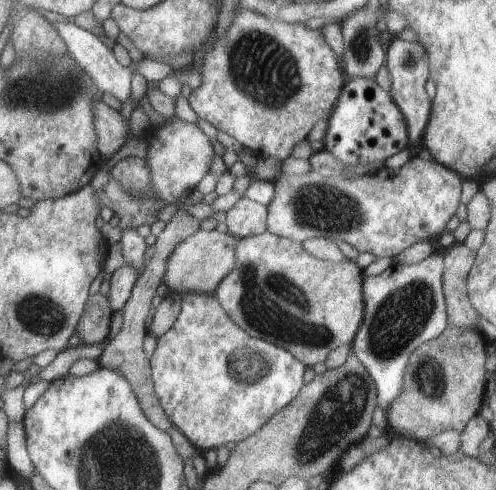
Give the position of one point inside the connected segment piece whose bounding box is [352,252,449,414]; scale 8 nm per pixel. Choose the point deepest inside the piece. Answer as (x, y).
(405, 307)

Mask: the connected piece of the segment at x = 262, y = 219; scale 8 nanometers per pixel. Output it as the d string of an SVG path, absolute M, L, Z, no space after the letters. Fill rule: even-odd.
M243 197L227 212L228 232L239 240L267 231L267 208Z

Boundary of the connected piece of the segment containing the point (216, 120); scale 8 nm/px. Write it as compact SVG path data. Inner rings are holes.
M240 7L234 12L234 20L231 23L232 25L228 28L226 35L220 39L214 36L209 44L205 46L203 54L197 60L201 72L201 86L193 90L188 98L190 107L200 119L208 121L218 131L228 133L230 137L236 139L243 147L249 148L251 153L257 158L268 159L271 157L283 162L289 158L293 146L308 137L310 130L318 120L329 120L347 80L342 61L334 53L334 50L330 48L326 38L321 34L321 30L309 28L305 23L286 23L279 19L271 19L249 7Z

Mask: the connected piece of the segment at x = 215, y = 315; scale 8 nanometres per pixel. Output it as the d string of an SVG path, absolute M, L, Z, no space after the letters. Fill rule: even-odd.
M212 294L182 295L176 322L157 342L149 361L156 397L173 426L200 452L216 450L228 442L237 444L254 435L276 412L290 404L304 387L307 367L288 350L250 337L230 319Z

